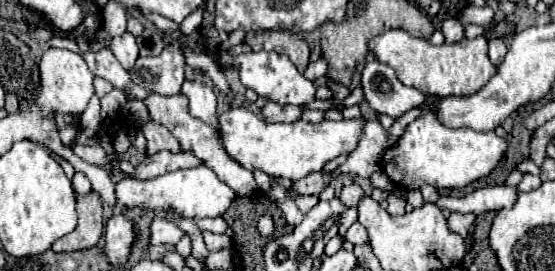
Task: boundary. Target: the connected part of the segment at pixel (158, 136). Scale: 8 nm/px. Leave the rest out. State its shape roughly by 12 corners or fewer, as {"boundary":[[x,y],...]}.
{"boundary":[[156,123],[142,127],[148,153],[180,151],[168,129]]}

